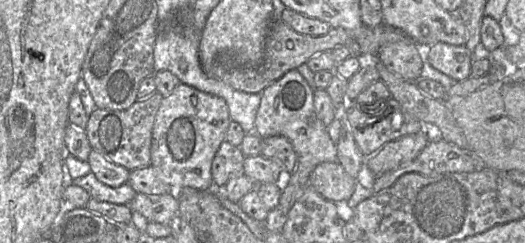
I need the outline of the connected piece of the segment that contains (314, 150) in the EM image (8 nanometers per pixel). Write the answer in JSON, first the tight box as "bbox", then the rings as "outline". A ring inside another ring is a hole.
{"bbox":[255,69,338,214],"outline":[[[297,69],[284,74],[266,87],[261,93],[261,103],[255,119],[255,131],[261,138],[283,136],[287,138],[296,154],[297,163],[294,171],[287,174],[282,184],[279,208],[288,214],[298,197],[309,185],[309,178],[315,167],[323,162],[338,161],[337,144],[332,141],[328,127],[317,117],[314,107],[314,89]]]}

